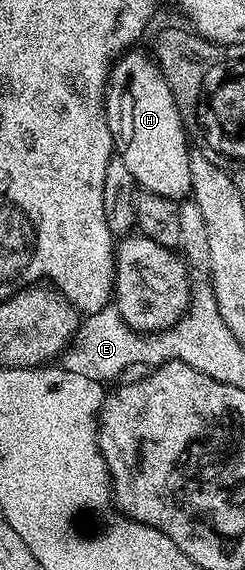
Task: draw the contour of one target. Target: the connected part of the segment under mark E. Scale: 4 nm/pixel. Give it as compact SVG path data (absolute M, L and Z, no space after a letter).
M109 305L101 311L88 313L82 319L73 343L61 354L59 364L67 372L107 384L131 366L156 366L157 344L153 344L151 334L138 334L134 331L117 308Z

